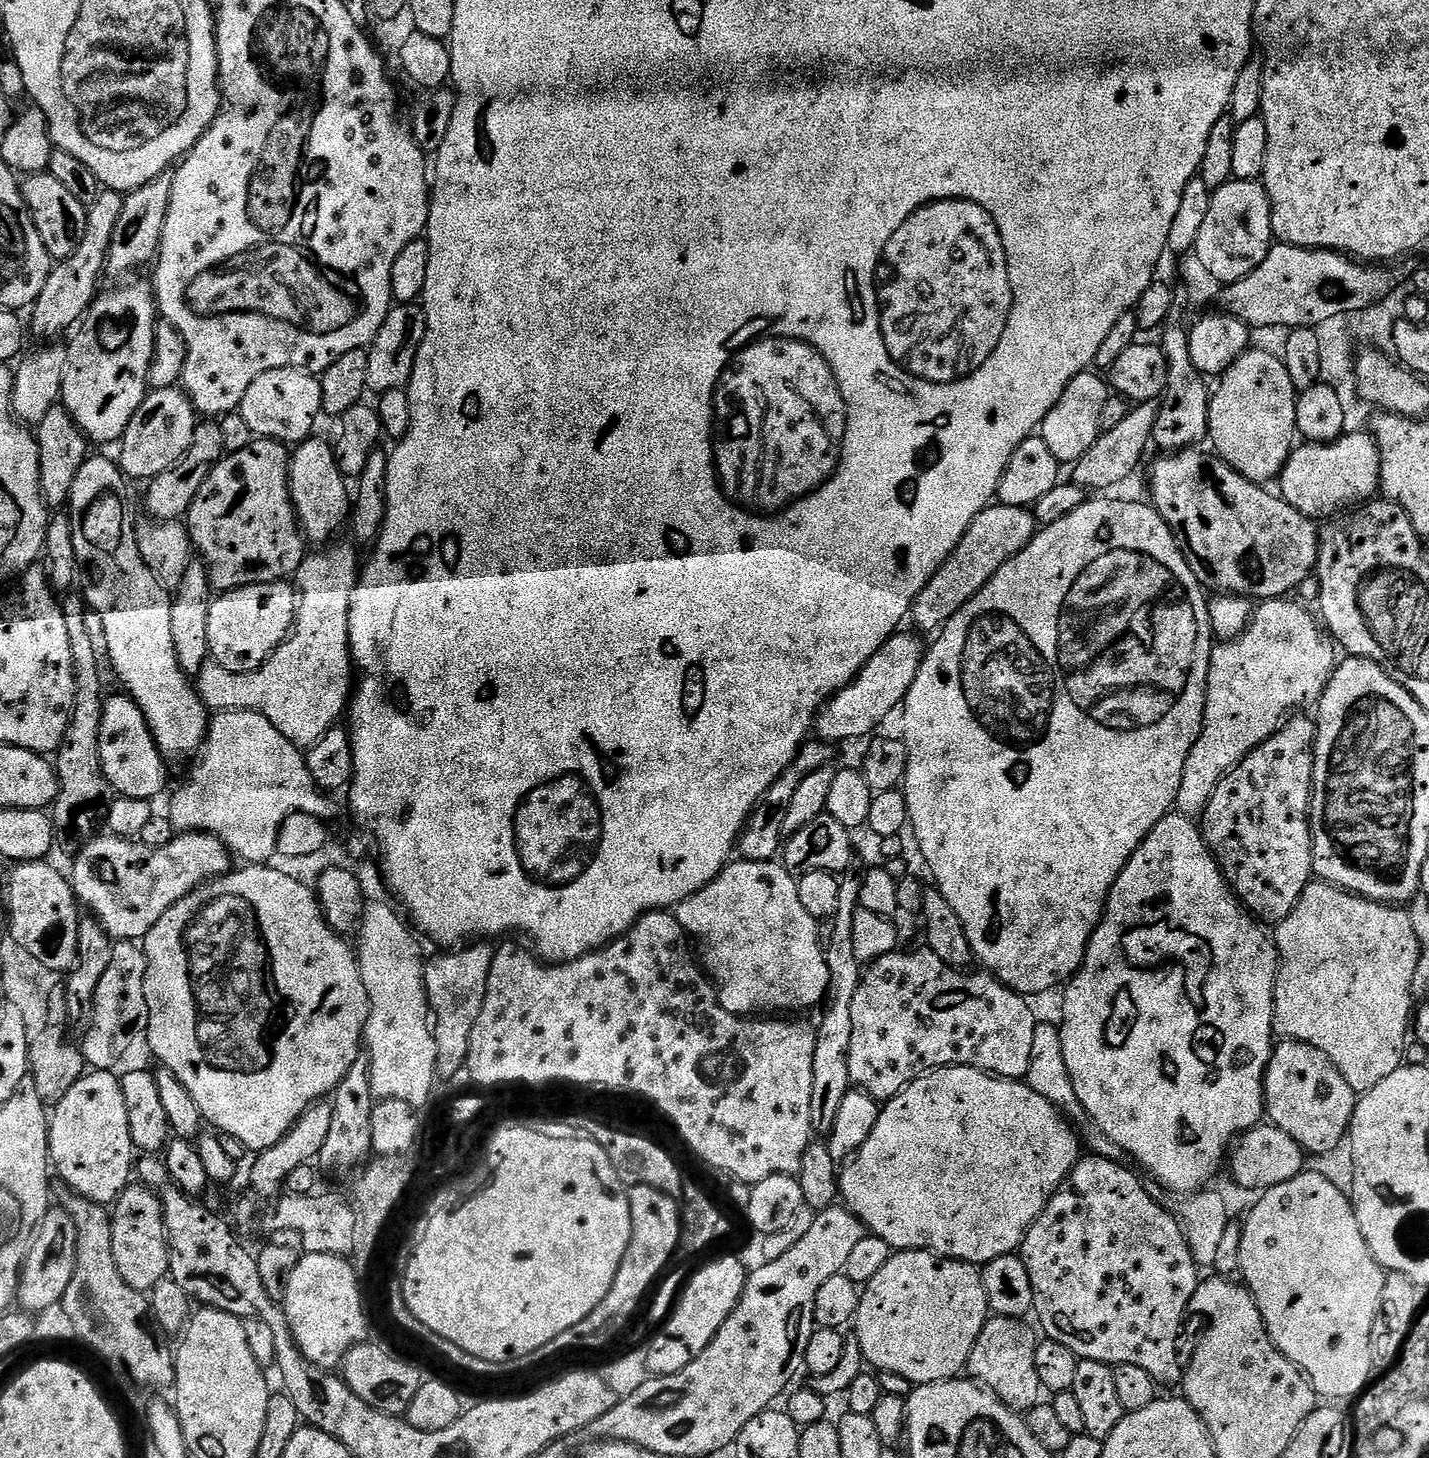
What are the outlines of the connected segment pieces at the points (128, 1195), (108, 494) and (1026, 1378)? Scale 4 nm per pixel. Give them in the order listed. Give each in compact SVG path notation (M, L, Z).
M136 1182L125 1188L124 1193L114 1202L112 1212L112 1245L114 1246L114 1262L118 1266L118 1274L126 1278L134 1290L148 1294L156 1284L162 1282L169 1275L168 1266L168 1231L164 1225L164 1207L159 1196L151 1188L145 1188L143 1184Z
M92 456L83 463L71 484L68 515L73 532L73 550L77 565L83 571L84 568L88 571L88 581L84 584L82 595L85 605L95 615L97 612L104 623L102 644L106 649L107 663L108 660L112 663L117 678L124 683L123 691L131 696L132 701L142 710L160 752L169 759L182 758L192 753L195 755L203 747L206 739L210 710L201 700L193 681L178 666L178 654L174 654L174 637L170 635L172 596L156 572L150 570L150 566L146 566L142 558L136 541L136 526L128 516L124 483L126 478L113 459L110 461Z
M993 1315L989 1318L982 1326L982 1334L978 1334L978 1342L974 1342L974 1350L970 1350L966 1369L971 1379L990 1389L1007 1408L1013 1408L1017 1414L1028 1413L1042 1400L1038 1366L1034 1366L1038 1332L1035 1327L1032 1329L1024 1323L1028 1322L1015 1316Z

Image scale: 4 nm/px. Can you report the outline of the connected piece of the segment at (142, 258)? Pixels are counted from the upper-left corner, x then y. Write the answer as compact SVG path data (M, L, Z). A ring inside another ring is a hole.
M157 176L146 186L127 193L122 206L122 218L118 218L118 226L114 226L114 236L108 246L107 271L116 276L124 276L143 264L151 265L160 250L162 226L166 222L166 214L170 206L172 193L172 176Z

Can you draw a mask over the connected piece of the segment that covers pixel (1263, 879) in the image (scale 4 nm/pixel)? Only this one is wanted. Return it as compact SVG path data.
M1304 714L1289 716L1275 734L1266 738L1239 766L1220 779L1199 821L1200 831L1204 834L1208 849L1219 862L1220 871L1228 879L1228 884L1240 899L1240 903L1257 921L1269 924L1268 926L1278 925L1288 917L1314 876L1310 805L1316 722L1311 715L1300 715Z

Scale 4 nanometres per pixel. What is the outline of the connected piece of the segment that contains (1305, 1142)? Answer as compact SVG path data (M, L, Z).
M1281 1039L1272 1049L1272 1057L1264 1075L1264 1107L1266 1116L1281 1128L1305 1153L1328 1152L1349 1135L1358 1093L1342 1078L1338 1066L1309 1044Z

